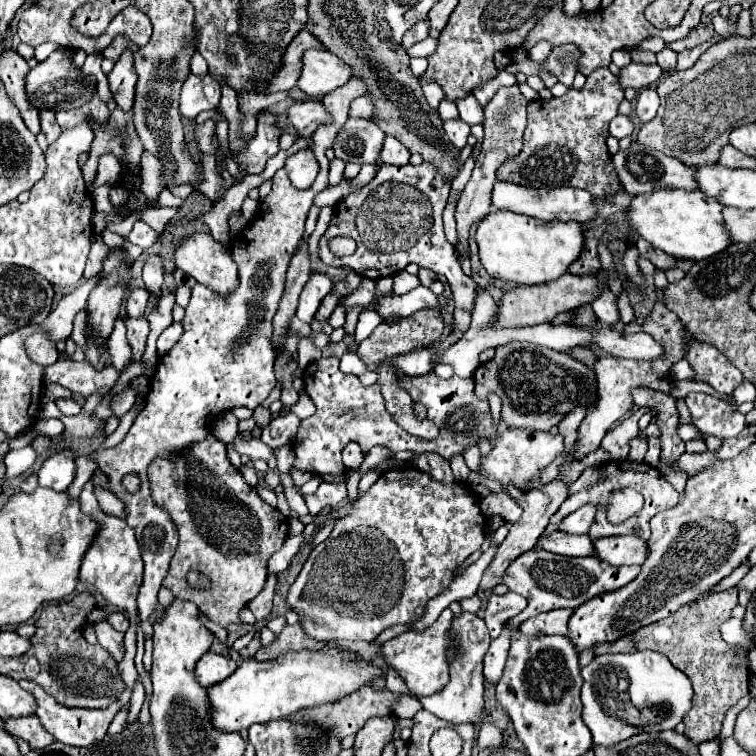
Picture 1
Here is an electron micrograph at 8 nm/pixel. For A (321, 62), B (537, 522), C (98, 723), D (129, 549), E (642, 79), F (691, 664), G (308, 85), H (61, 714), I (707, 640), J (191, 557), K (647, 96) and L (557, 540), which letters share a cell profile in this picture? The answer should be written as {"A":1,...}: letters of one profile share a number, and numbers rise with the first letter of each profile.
{"A":1,"B":2,"C":3,"D":4,"E":5,"F":6,"G":1,"H":3,"I":6,"J":7,"K":8,"L":9}

